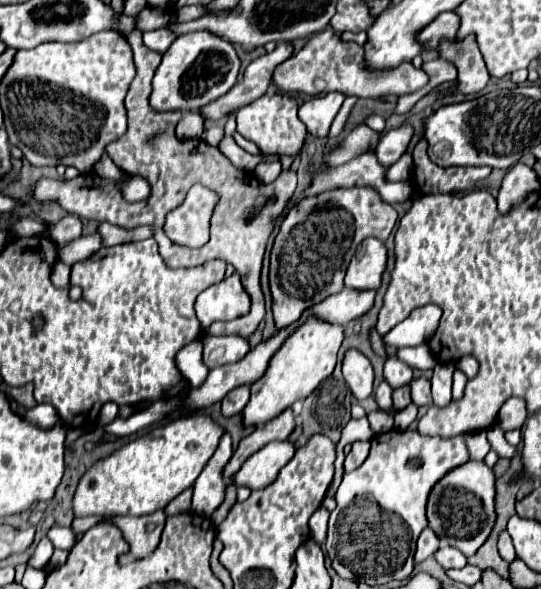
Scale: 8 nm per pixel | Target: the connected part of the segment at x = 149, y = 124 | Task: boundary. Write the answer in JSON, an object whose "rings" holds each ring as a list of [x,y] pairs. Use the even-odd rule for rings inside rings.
{"rings":[[[135,31],[127,35],[129,45],[135,53],[135,65],[137,75],[129,87],[129,93],[125,97],[125,109],[127,109],[127,131],[117,141],[107,145],[109,157],[115,161],[115,165],[127,175],[127,177],[143,177],[151,185],[151,193],[145,201],[139,203],[127,203],[123,199],[121,187],[115,181],[103,179],[95,173],[85,173],[75,179],[51,179],[41,177],[35,187],[35,201],[39,205],[47,205],[51,201],[57,201],[65,211],[75,213],[79,217],[95,219],[95,221],[109,221],[113,225],[121,225],[125,229],[137,227],[137,225],[151,225],[155,229],[155,239],[159,243],[159,253],[163,261],[177,269],[177,267],[197,267],[211,259],[223,259],[225,263],[233,265],[235,271],[241,275],[241,283],[245,285],[245,291],[251,297],[251,309],[247,315],[231,321],[217,321],[211,324],[208,333],[215,336],[241,335],[251,337],[259,323],[265,317],[265,299],[259,285],[259,273],[261,273],[261,261],[267,247],[267,237],[273,231],[273,219],[283,211],[289,197],[293,197],[297,187],[297,173],[293,169],[281,171],[281,175],[265,185],[257,181],[253,173],[237,169],[217,147],[207,145],[201,139],[177,139],[175,125],[181,119],[181,111],[153,111],[149,105],[151,95],[151,79],[157,71],[157,65],[161,63],[161,53],[151,51],[141,41],[141,31]],[[201,183],[203,187],[215,191],[219,195],[219,201],[213,209],[211,217],[211,241],[201,249],[187,249],[171,243],[167,235],[163,233],[163,221],[165,215],[177,207],[191,185]]]}

